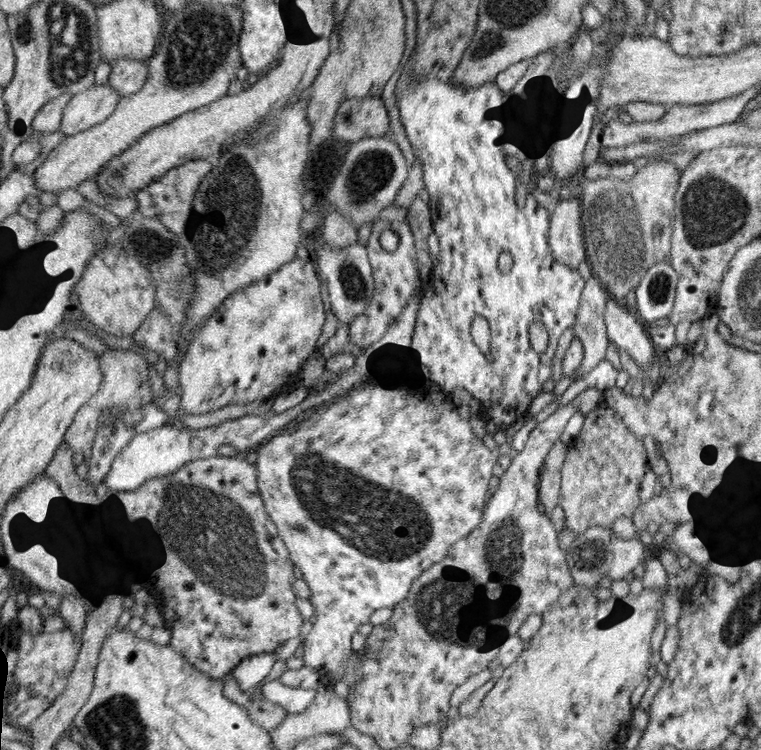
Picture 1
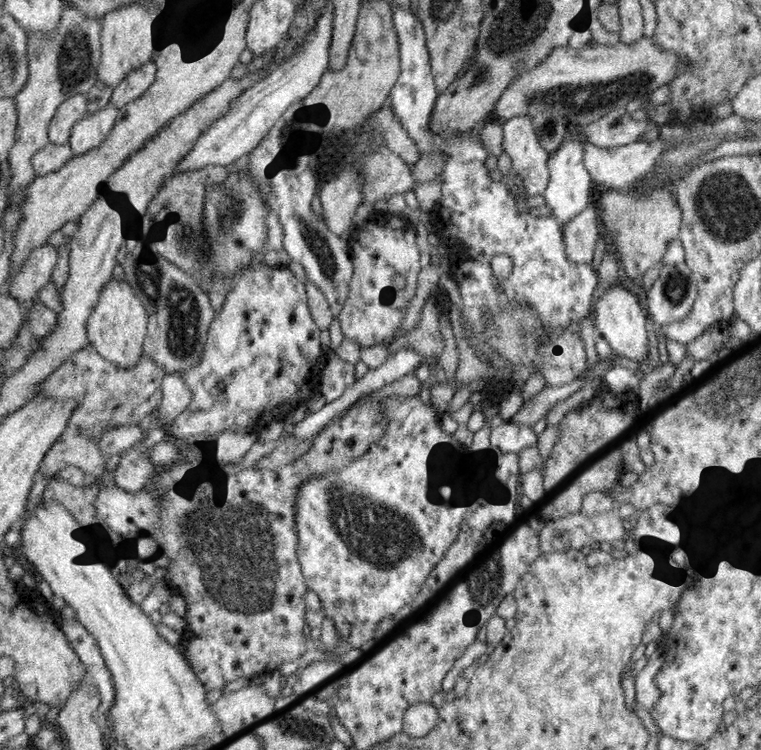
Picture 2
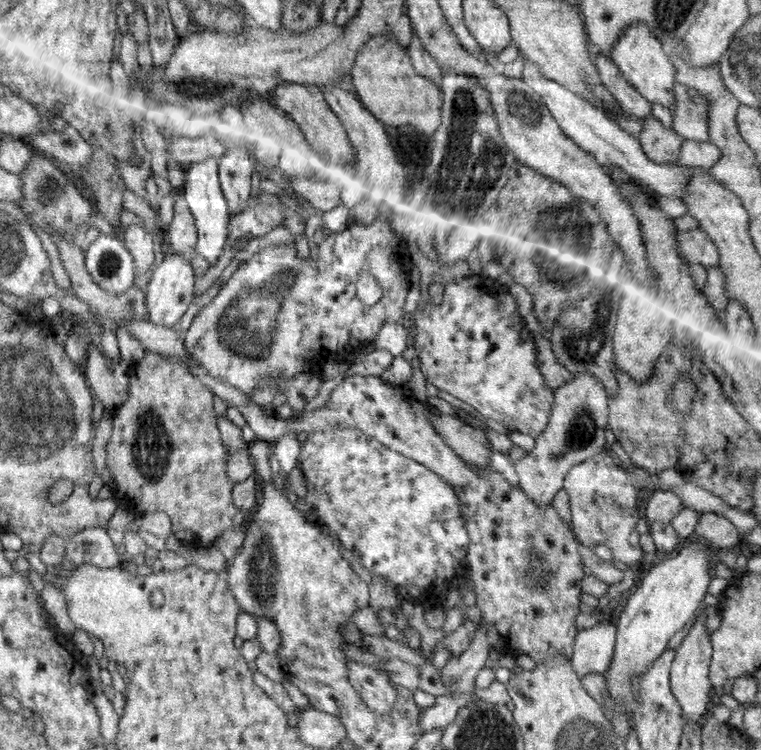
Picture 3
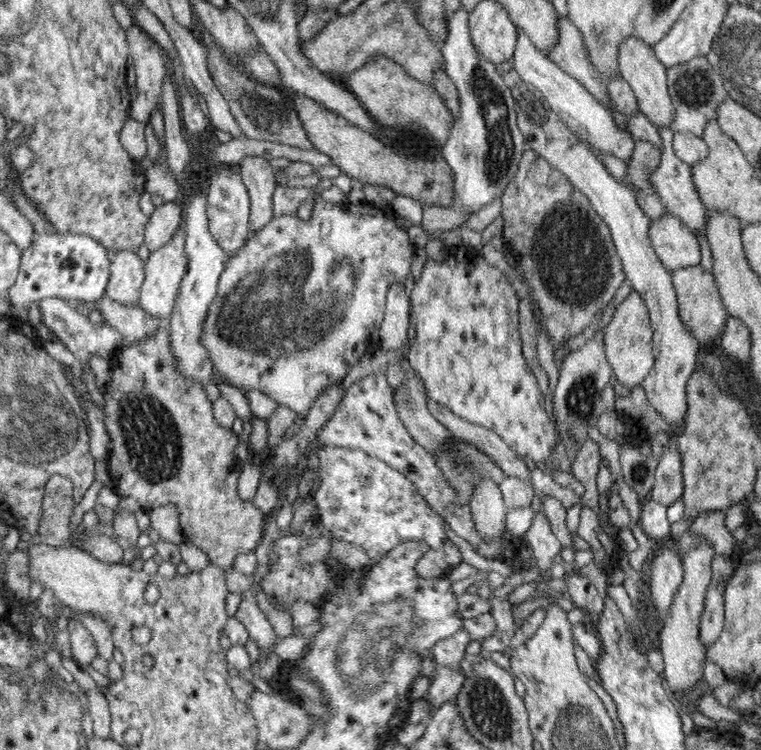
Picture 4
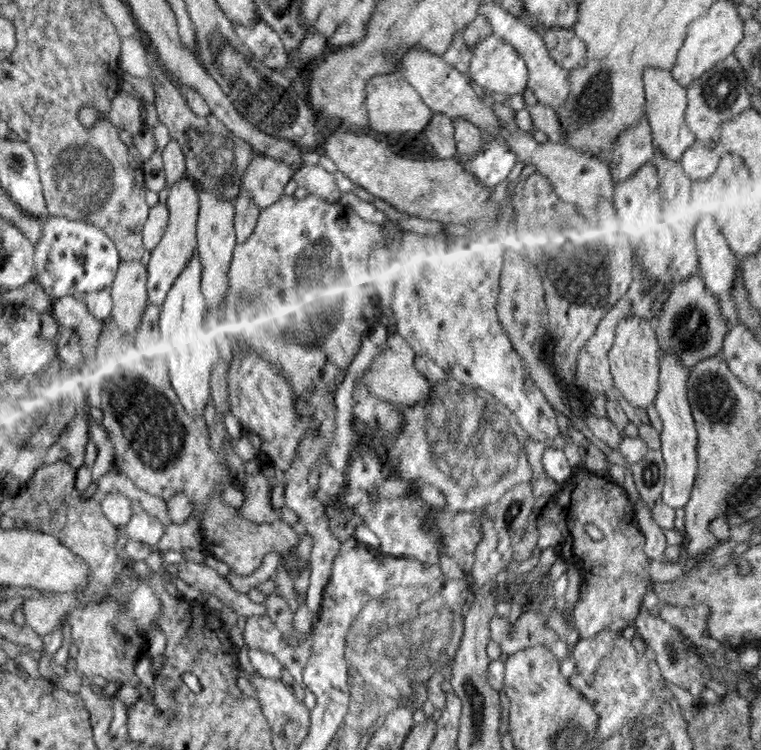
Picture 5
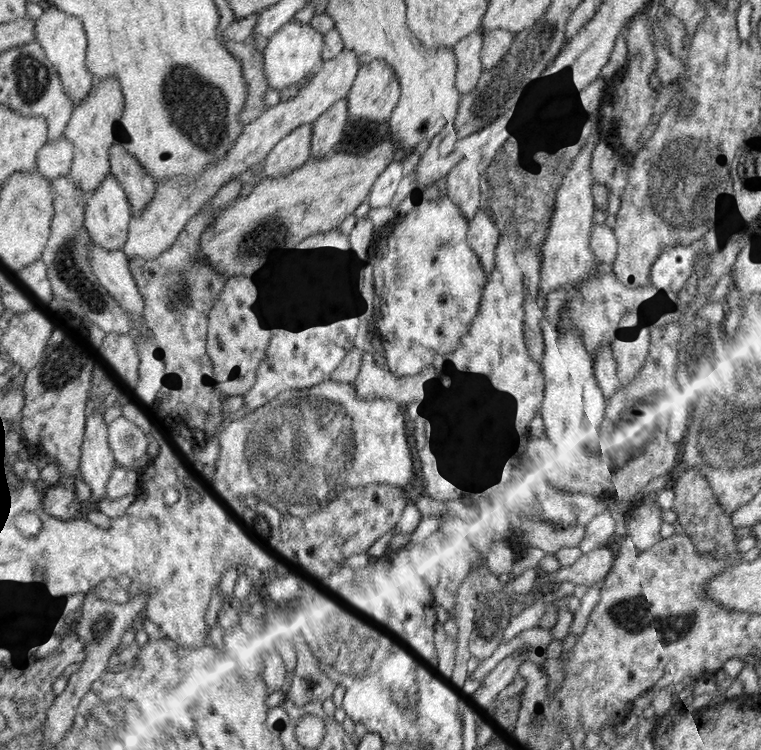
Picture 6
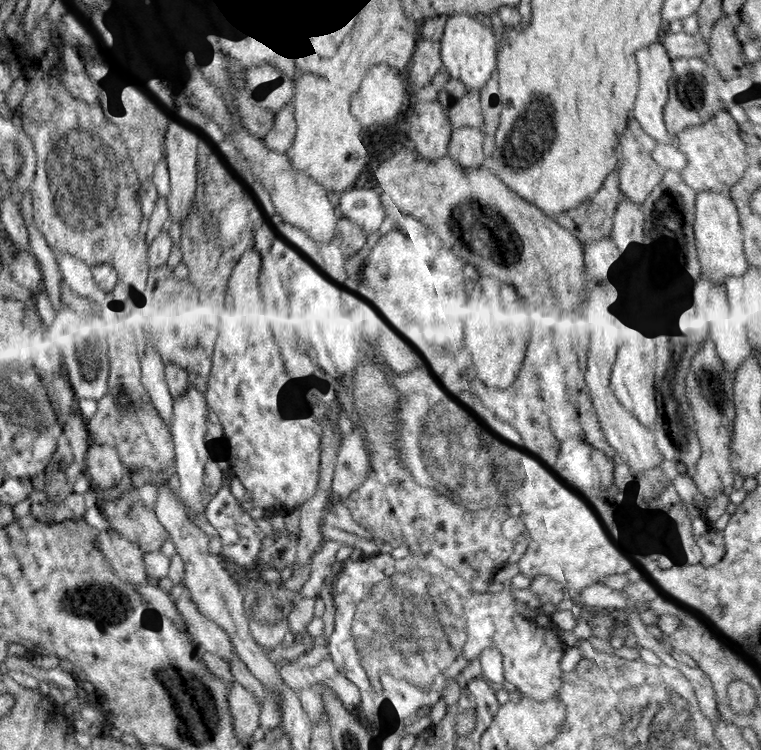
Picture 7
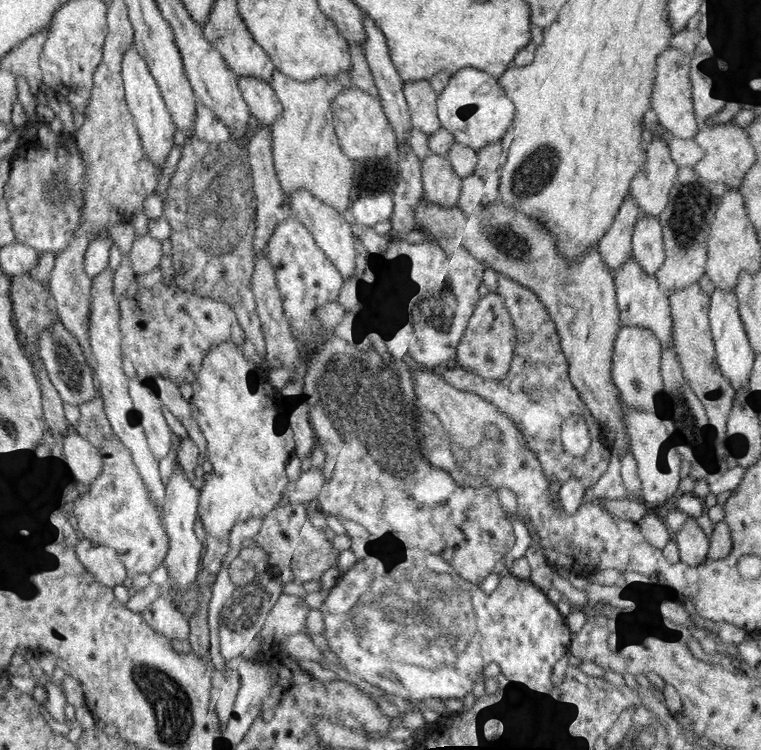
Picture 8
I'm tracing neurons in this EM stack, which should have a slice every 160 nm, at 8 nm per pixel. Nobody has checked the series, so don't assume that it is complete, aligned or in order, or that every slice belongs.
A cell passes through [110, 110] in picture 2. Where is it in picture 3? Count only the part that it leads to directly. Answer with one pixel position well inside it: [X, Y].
[662, 144]

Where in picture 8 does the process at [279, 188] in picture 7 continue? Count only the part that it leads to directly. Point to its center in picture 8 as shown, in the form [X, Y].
[333, 235]

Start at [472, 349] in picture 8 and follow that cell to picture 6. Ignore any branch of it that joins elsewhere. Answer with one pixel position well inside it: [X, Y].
[237, 334]

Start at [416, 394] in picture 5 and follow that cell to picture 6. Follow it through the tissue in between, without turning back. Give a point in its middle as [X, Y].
[372, 381]

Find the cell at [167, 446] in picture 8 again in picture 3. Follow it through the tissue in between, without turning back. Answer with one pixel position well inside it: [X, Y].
[138, 241]

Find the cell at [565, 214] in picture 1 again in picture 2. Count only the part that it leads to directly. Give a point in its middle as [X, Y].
[581, 233]

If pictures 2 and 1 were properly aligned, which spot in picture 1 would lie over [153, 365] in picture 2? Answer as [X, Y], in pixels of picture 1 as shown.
[155, 351]

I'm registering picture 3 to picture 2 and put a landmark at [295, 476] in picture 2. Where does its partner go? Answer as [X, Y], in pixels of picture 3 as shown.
[475, 459]

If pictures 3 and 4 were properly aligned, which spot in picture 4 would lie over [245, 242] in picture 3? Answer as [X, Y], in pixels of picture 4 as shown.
[241, 235]

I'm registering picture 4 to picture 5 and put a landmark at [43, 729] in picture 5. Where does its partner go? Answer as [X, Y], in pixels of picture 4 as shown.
[27, 724]

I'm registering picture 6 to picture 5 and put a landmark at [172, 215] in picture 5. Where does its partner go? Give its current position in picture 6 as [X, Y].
[581, 225]

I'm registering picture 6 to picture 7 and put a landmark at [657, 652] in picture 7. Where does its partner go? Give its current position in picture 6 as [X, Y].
[121, 660]

